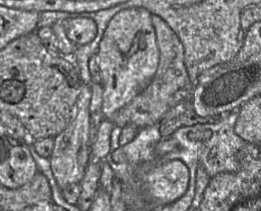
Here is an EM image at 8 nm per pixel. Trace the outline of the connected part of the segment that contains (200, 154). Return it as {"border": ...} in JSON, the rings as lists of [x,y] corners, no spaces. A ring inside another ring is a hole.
{"border":[[[238,109],[231,111],[226,115],[217,116],[221,116],[222,120],[213,124],[182,126],[175,130],[169,138],[176,140],[178,146],[177,151],[171,151],[164,156],[157,156],[156,158],[178,159],[183,161],[189,168],[190,177],[196,177],[196,169],[201,166],[204,167],[204,170],[210,179],[223,172],[238,173],[239,163],[237,161],[237,152],[245,143],[245,141],[234,131],[238,119]],[[196,130],[211,130],[212,137],[209,140],[190,139],[189,133]]]}

